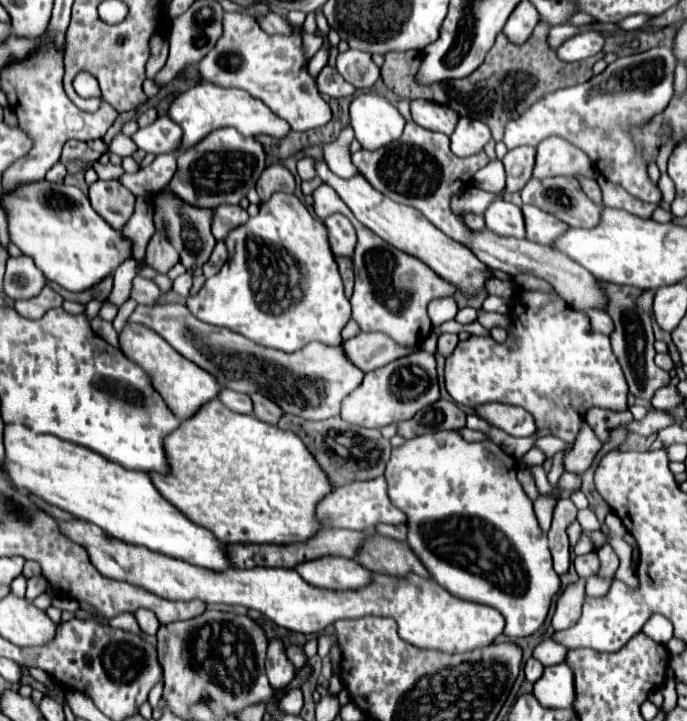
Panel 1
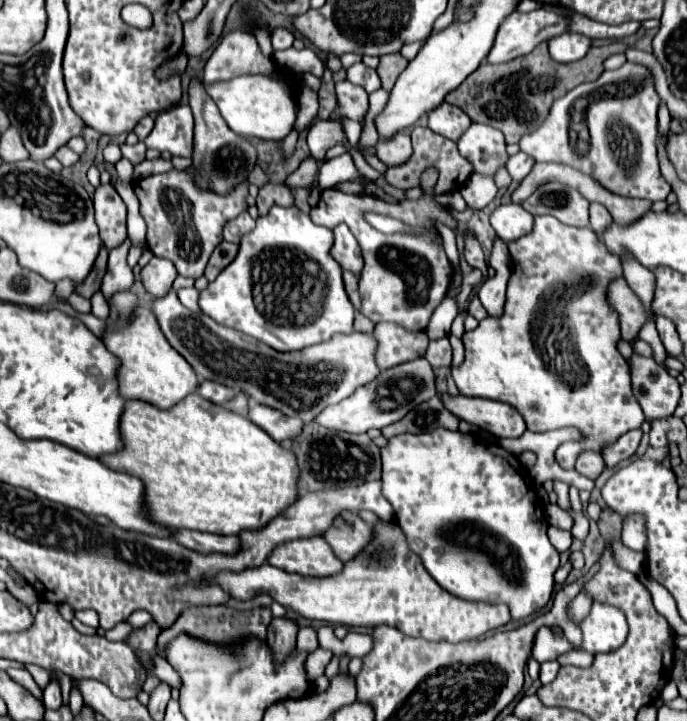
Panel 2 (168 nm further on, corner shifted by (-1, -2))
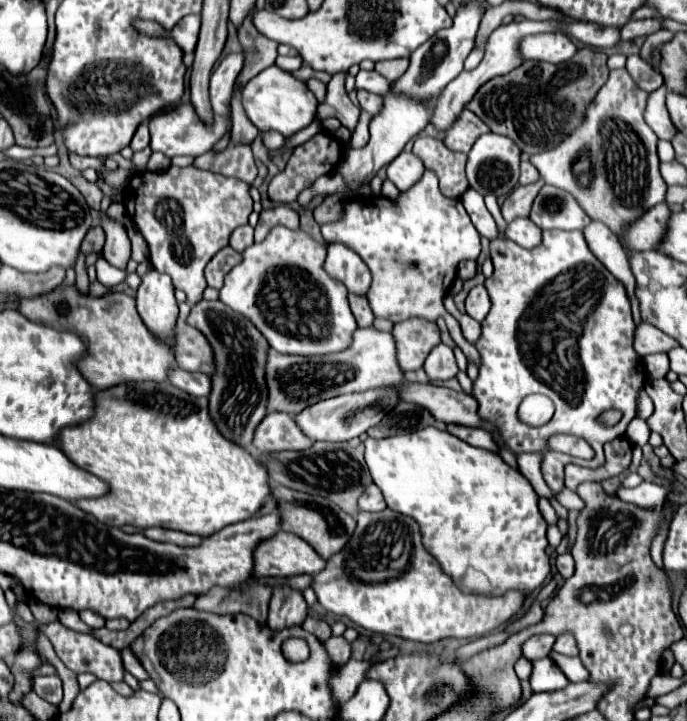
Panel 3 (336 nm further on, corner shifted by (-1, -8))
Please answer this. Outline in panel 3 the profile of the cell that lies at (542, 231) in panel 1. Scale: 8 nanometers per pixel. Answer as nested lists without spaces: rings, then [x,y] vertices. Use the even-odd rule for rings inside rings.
[[[544,231],[544,239],[542,239],[542,245],[534,247],[534,249],[524,249],[520,245],[516,245],[514,241],[510,239],[494,239],[490,241],[490,255],[492,255],[492,261],[494,261],[494,273],[492,277],[486,279],[486,289],[490,293],[490,299],[492,299],[492,309],[490,313],[486,315],[486,319],[482,321],[482,335],[476,343],[476,349],[480,351],[482,355],[482,367],[480,367],[480,375],[478,379],[474,381],[474,399],[478,401],[480,409],[480,417],[484,421],[490,421],[492,425],[496,425],[496,429],[502,433],[506,445],[514,451],[514,453],[540,453],[542,455],[542,463],[540,463],[540,469],[542,469],[542,475],[546,479],[546,483],[550,485],[550,489],[556,489],[560,491],[564,487],[564,465],[566,463],[576,463],[576,465],[582,465],[582,467],[600,467],[604,463],[604,451],[602,451],[602,445],[606,441],[612,441],[616,437],[622,437],[624,431],[626,431],[626,425],[636,417],[636,409],[638,409],[638,395],[640,395],[640,389],[646,385],[646,371],[644,371],[644,363],[642,363],[642,357],[634,351],[634,331],[636,331],[636,325],[632,321],[632,309],[630,309],[630,299],[626,295],[626,289],[624,285],[612,277],[612,273],[608,273],[608,269],[604,269],[604,265],[592,255],[592,251],[588,249],[586,241],[584,241],[584,235],[582,231]],[[532,393],[542,393],[542,395],[550,395],[550,399],[554,401],[556,405],[556,413],[554,417],[542,425],[542,427],[530,427],[530,425],[524,425],[520,419],[518,419],[518,405],[522,403],[522,399],[526,395],[532,395]],[[606,409],[620,409],[624,413],[622,421],[614,427],[604,427],[598,423],[598,415]],[[556,433],[566,433],[566,435],[574,435],[574,437],[582,437],[584,441],[590,443],[590,447],[594,449],[594,457],[590,461],[584,461],[584,459],[578,459],[578,457],[570,457],[570,455],[564,455],[564,453],[558,453],[558,451],[552,451],[548,447],[548,439]]]

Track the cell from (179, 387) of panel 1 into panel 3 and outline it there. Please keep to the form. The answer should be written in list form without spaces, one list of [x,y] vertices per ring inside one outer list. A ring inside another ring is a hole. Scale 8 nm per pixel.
[[[60,285],[50,293],[42,293],[40,297],[18,297],[16,303],[16,311],[20,311],[26,319],[58,331],[72,331],[84,341],[86,353],[82,359],[78,359],[76,369],[94,389],[108,389],[108,385],[118,385],[124,381],[166,381],[174,355],[168,351],[168,347],[150,337],[150,331],[136,311],[134,297],[126,293],[90,297],[80,293],[74,285]]]

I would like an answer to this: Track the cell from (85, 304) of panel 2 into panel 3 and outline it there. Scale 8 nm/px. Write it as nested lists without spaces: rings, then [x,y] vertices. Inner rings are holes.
[[[80,251],[75,266],[76,287],[78,287],[82,293],[88,293],[88,273],[85,267],[85,258],[85,255]]]

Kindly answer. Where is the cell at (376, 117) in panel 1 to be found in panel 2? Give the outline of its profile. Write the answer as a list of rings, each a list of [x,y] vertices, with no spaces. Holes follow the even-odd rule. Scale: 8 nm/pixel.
[[[396,133],[390,139],[378,139],[374,149],[376,149],[376,157],[386,165],[404,163],[404,159],[412,155],[410,137],[406,133]]]

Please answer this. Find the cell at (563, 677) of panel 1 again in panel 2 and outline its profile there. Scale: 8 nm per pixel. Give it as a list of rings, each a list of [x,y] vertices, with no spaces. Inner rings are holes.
[[[546,661],[546,663],[542,663],[542,665],[540,665],[540,681],[542,681],[542,685],[552,683],[552,681],[556,679],[556,675],[558,675],[558,669],[560,669],[560,665],[558,665],[556,661]]]

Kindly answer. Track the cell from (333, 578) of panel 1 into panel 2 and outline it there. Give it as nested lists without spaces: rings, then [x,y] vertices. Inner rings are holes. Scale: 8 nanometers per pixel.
[[[324,539],[288,541],[278,545],[268,561],[286,573],[298,573],[304,577],[330,577],[344,569],[344,563]]]

